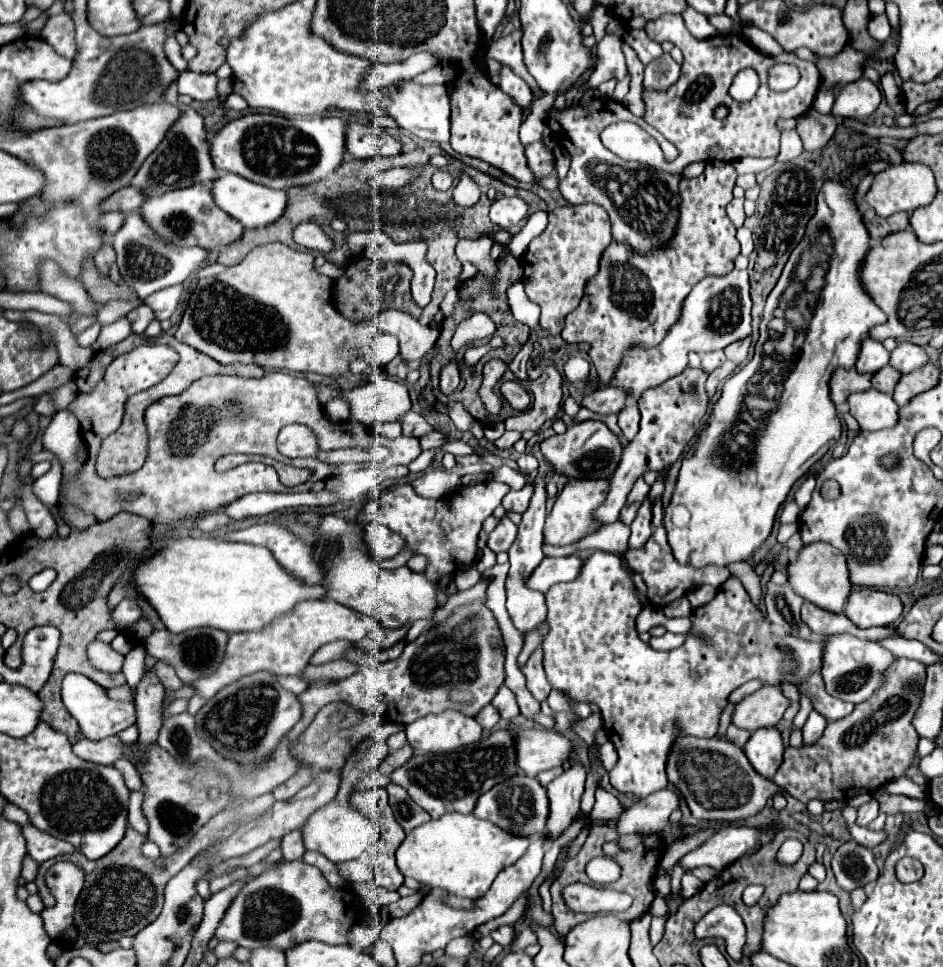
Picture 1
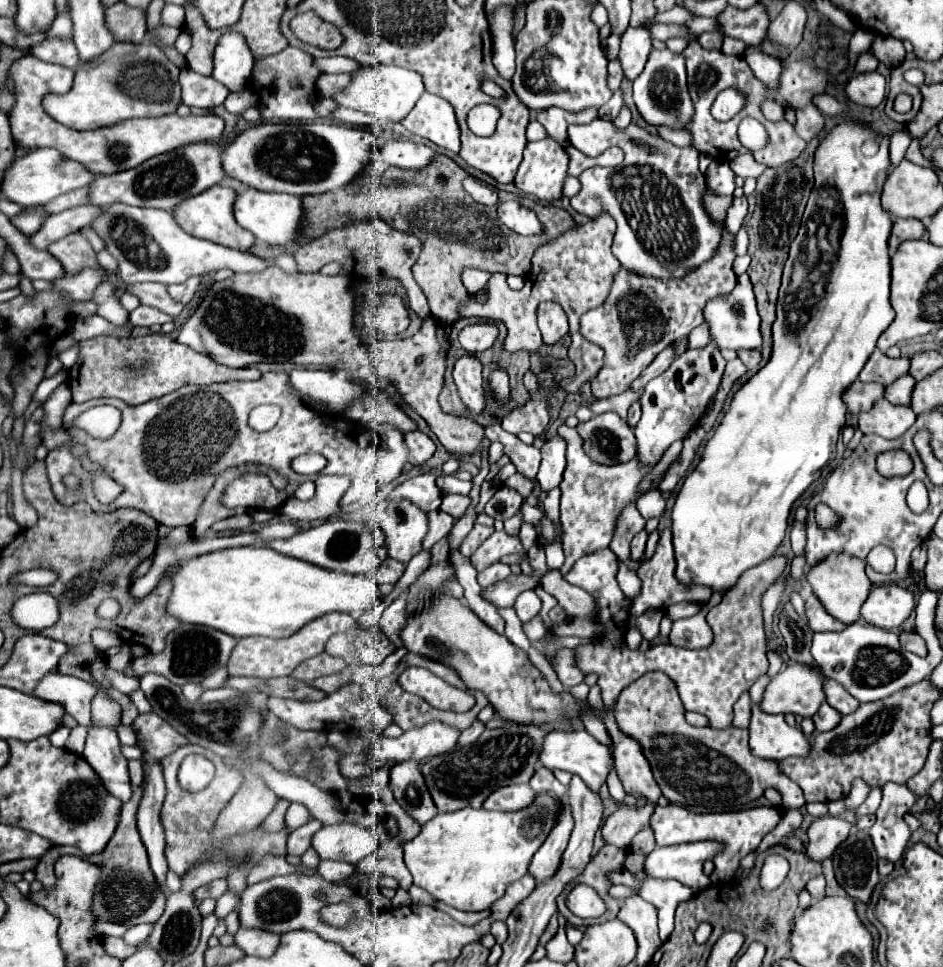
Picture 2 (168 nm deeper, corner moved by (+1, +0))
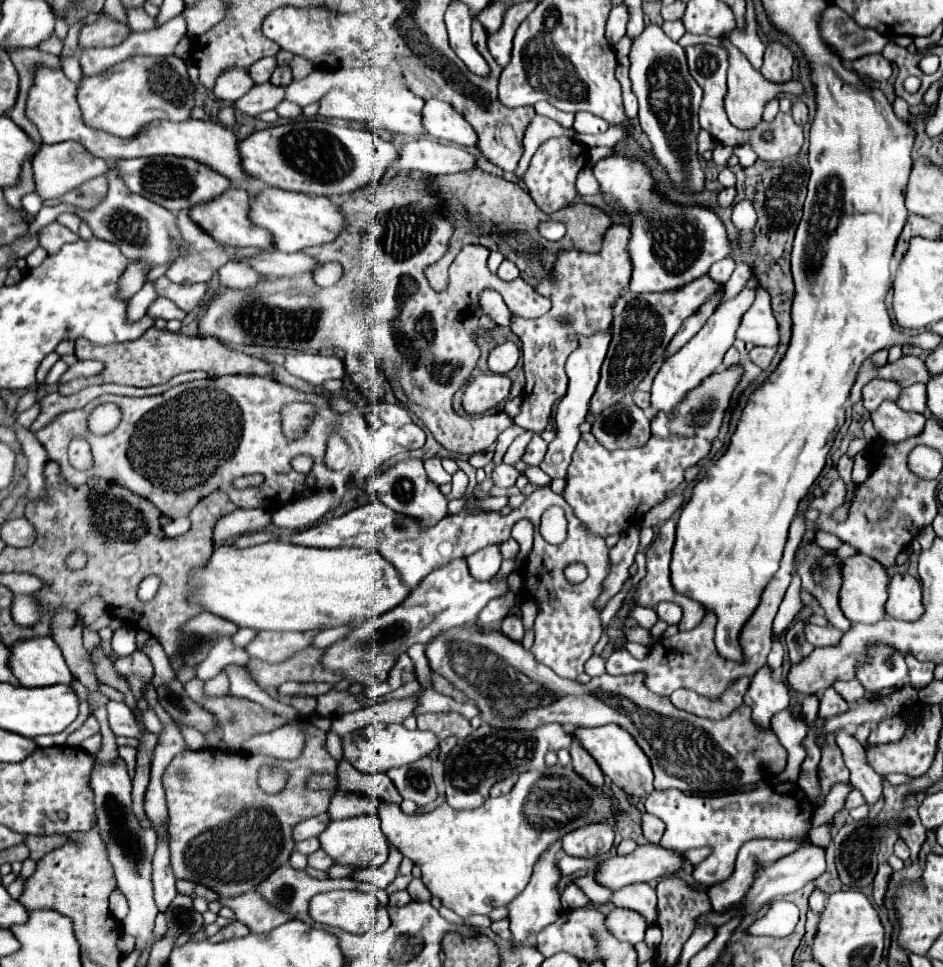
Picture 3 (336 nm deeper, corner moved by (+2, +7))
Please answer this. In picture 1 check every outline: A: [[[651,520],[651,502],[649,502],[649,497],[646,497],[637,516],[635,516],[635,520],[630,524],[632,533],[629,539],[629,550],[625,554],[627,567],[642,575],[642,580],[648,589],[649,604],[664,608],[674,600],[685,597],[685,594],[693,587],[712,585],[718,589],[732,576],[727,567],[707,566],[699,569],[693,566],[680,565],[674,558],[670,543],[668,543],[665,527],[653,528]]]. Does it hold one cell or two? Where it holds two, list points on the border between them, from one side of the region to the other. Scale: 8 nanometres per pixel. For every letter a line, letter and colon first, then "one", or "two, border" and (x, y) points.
A: two, border (654, 528), (641, 547), (629, 549)

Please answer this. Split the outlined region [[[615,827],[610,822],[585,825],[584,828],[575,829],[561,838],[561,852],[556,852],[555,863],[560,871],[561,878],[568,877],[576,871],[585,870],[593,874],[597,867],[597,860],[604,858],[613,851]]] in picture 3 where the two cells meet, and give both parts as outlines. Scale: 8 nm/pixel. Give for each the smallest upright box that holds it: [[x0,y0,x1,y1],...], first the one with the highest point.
[[561,822,614,860],[555,852,597,878]]

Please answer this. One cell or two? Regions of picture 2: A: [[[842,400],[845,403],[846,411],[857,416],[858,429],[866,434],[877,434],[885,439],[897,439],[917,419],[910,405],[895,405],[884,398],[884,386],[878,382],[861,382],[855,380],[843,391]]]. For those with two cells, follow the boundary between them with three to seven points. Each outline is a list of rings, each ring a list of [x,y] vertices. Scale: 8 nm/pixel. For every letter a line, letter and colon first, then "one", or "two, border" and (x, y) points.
A: two, border (883, 398), (877, 399), (869, 409), (859, 411), (856, 415)

